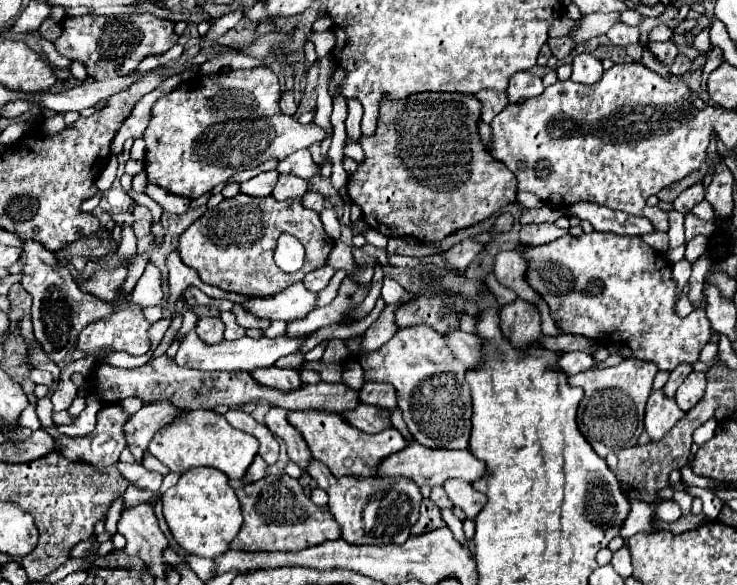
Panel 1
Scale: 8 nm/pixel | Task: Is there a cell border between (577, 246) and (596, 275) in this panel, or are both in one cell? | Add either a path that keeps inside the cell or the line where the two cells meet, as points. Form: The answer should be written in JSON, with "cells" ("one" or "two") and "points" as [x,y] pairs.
{"cells":"one","points":[[588,261]]}

